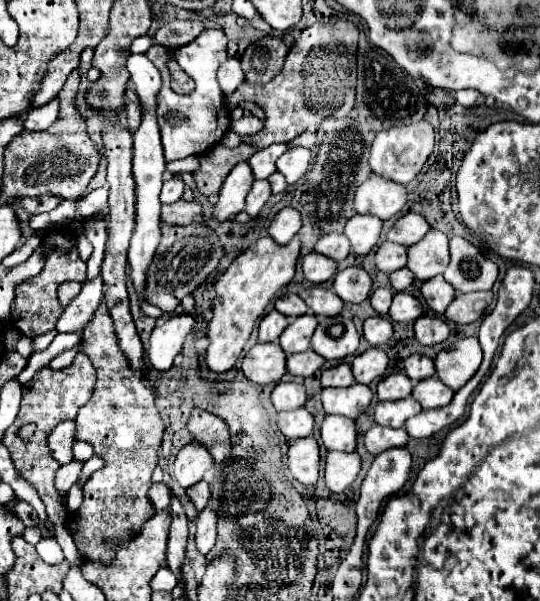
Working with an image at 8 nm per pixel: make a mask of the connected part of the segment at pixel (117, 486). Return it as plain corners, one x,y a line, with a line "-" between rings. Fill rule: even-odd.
105,303
95,309
83,331
81,343
97,369
97,383
91,401
79,409
75,437
77,441
93,445
95,455
105,461
105,467
95,471
83,487
83,503
77,511
79,531
75,533
75,545
83,559
111,561
119,535
127,541
127,531
135,533
135,529
155,513
151,505
147,505
147,491
151,487
153,469
157,467
165,425
153,405
153,389
131,369
125,353
119,349
113,319

